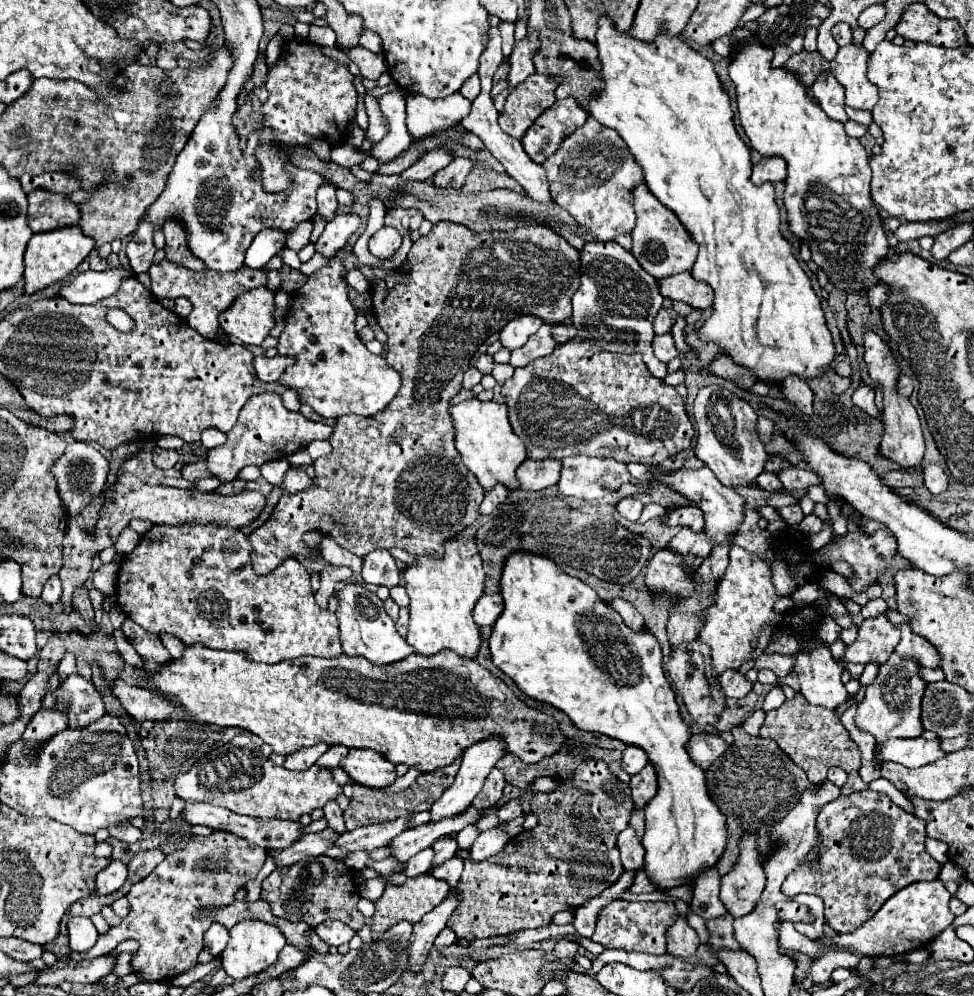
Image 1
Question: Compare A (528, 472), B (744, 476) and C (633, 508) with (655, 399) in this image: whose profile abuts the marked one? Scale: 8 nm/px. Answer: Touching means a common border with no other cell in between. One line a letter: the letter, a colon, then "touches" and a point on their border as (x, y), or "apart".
A: touches (544, 458)
B: touches (694, 434)
C: apart

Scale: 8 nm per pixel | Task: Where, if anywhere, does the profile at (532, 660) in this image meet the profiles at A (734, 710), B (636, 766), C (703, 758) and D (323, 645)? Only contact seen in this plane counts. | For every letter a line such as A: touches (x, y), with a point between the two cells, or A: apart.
A: touches (670, 682)
B: touches (641, 750)
C: touches (691, 757)
D: apart

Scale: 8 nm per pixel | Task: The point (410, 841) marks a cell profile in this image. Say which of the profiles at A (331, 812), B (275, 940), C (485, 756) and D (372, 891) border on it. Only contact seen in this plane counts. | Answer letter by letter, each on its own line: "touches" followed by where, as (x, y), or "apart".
A: apart
B: apart
C: touches (452, 816)
D: apart

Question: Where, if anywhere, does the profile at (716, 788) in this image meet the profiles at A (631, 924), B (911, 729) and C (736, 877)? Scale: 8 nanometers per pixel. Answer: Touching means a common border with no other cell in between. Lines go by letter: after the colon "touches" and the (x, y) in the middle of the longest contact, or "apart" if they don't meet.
A: apart
B: apart
C: touches (739, 852)

